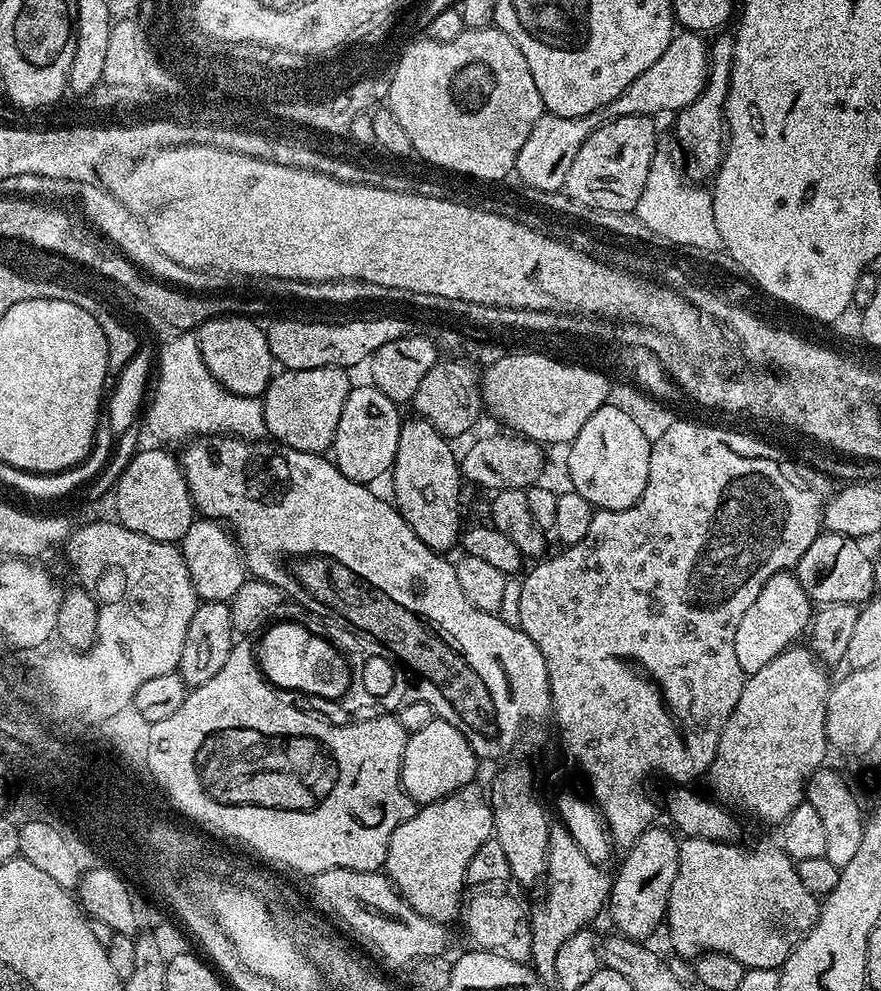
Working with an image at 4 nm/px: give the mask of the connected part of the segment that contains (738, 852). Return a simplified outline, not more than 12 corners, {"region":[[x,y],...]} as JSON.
{"region":[[685,839],[666,929],[688,962],[786,962],[821,901],[783,847]]}

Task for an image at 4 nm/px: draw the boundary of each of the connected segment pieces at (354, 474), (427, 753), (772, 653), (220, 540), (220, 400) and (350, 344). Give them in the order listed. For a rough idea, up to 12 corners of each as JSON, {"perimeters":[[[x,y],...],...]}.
{"perimeters":[[[373,384],[349,389],[330,449],[346,478],[391,473],[403,424]],[[450,722],[411,733],[400,787],[433,804],[476,776],[478,757]],[[774,574],[734,634],[746,674],[809,631],[814,601]],[[193,519],[178,547],[201,601],[228,602],[246,579],[225,525]],[[192,334],[159,345],[156,442],[265,435],[263,403],[227,392]],[[392,316],[276,320],[272,359],[285,369],[363,365],[405,335]]]}

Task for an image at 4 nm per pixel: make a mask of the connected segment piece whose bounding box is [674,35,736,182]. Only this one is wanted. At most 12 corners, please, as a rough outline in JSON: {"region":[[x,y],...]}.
{"region":[[736,42],[710,44],[702,94],[675,113],[696,182],[715,177],[726,143],[724,103]]}

